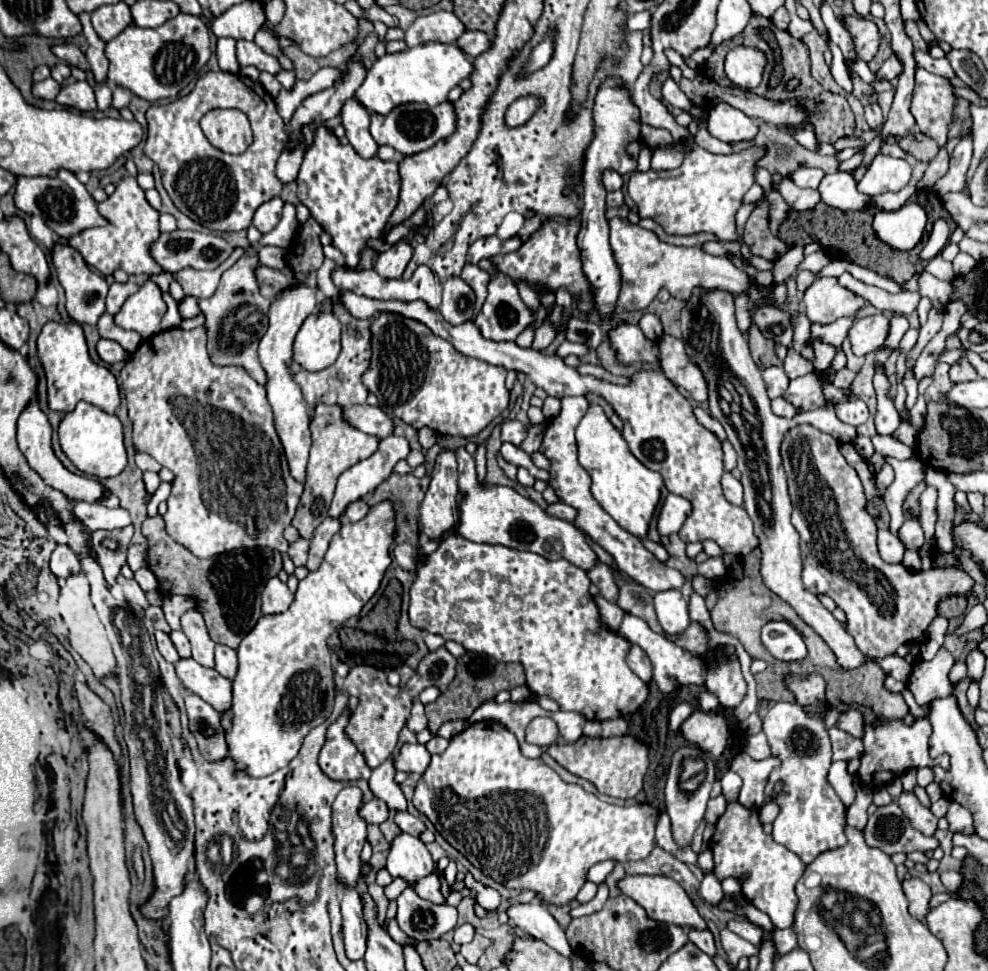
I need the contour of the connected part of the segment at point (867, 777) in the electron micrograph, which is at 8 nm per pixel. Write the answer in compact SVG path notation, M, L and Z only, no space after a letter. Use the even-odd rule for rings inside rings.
M918 718L914 724L906 724L904 720L888 720L880 726L866 726L864 754L860 758L858 780L870 788L888 784L892 778L900 776L908 768L922 768L922 766L936 766L936 760L928 754L928 738L932 734L932 726L928 718Z

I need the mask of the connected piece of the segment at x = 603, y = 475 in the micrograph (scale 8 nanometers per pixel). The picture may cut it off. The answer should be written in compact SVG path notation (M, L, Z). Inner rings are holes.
M590 404L586 416L576 428L578 442L578 460L582 468L592 478L592 494L598 504L630 534L644 538L648 532L650 518L660 500L662 476L658 472L648 470L630 450L622 434L614 428L614 424L604 414L602 406Z

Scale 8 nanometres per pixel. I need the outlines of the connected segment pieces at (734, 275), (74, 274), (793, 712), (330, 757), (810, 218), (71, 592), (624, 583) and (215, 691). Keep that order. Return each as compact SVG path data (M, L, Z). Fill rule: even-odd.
M610 220L610 246L622 272L622 290L618 306L624 306L626 310L644 310L656 298L660 288L666 288L678 300L688 300L694 288L702 288L704 292L724 290L730 292L734 298L740 294L748 296L750 304L772 304L776 308L786 310L788 290L784 282L772 282L768 286L750 282L748 274L734 266L730 258L712 256L702 248L686 248L662 242L654 232L630 224L628 220Z
M56 242L52 248L52 264L56 266L58 272L58 280L66 292L66 310L70 314L70 318L78 324L96 324L100 314L106 310L104 302L106 302L106 294L108 294L108 284L106 280L96 274L94 270L90 270L90 266L86 264L86 260L82 258L82 254L62 242Z
M776 702L776 704L772 704L772 708L764 716L762 732L768 738L768 746L772 750L772 756L780 760L780 766L770 772L768 784L764 788L766 800L774 800L780 806L780 814L774 820L772 838L778 844L782 844L784 848L788 848L790 852L798 854L804 864L810 864L818 854L822 854L826 850L840 848L840 846L846 844L844 826L846 826L846 810L848 808L838 798L838 794L834 792L834 788L830 786L830 782L826 778L830 764L832 764L832 742L830 742L828 730L824 726L824 720L818 714L808 712L802 704L798 704L798 702ZM776 782L782 784L780 790L774 788Z
M344 710L336 722L328 726L326 732L326 744L320 750L318 764L322 772L332 778L332 780L344 780L344 782L354 782L354 780L368 780L370 778L370 768L364 762L362 754L356 750L354 742L346 736L346 726L352 716L352 710Z
M818 202L816 208L812 210L804 210L804 212L796 212L796 210L788 210L788 218L780 224L778 228L778 236L782 240L786 240L788 244L810 244L816 242L822 246L822 250L830 256L830 258L844 258L844 260L854 260L856 264L876 270L880 276L890 276L896 284L904 284L908 282L916 272L924 270L926 262L922 262L918 258L926 238L912 250L908 252L900 252L900 250L892 250L890 246L882 244L878 238L874 238L872 234L872 216L876 212L874 204L864 206L862 210L854 210L854 212L842 212L838 208L830 208L824 202Z
M84 572L76 574L76 576L70 576L66 578L66 584L64 588L60 590L60 600L58 600L58 610L60 610L60 616L64 618L68 630L70 630L70 644L72 648L84 658L84 662L92 668L94 676L98 680L102 680L104 676L116 672L116 658L112 654L112 646L108 642L108 636L106 636L106 630L102 626L102 622L98 620L98 614L96 614L96 608L90 600L90 584L84 576Z
M614 570L614 578L616 578L616 584L620 588L616 604L626 614L642 618L654 632L664 634L664 630L662 630L662 626L658 624L658 618L656 618L654 594L648 588L644 588L642 584L638 584L634 578L630 578L624 572L620 572L620 570Z
M180 658L174 666L184 688L198 694L202 700L212 704L218 712L230 708L232 684L228 678L220 676L216 668L206 668L198 664L194 658Z

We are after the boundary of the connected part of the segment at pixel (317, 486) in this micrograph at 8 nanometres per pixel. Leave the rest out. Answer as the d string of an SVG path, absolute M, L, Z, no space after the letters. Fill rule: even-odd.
M320 404L314 412L314 418L310 422L312 430L312 448L310 448L310 462L308 462L308 472L306 472L306 484L304 484L304 494L300 498L300 506L296 510L296 516L292 520L292 526L298 528L302 538L312 538L314 528L328 516L330 500L334 496L336 480L338 476L348 470L350 466L358 464L364 458L370 458L378 450L378 438L360 432L358 428L350 426L344 420L342 406L326 406ZM312 482L312 484L310 484Z

